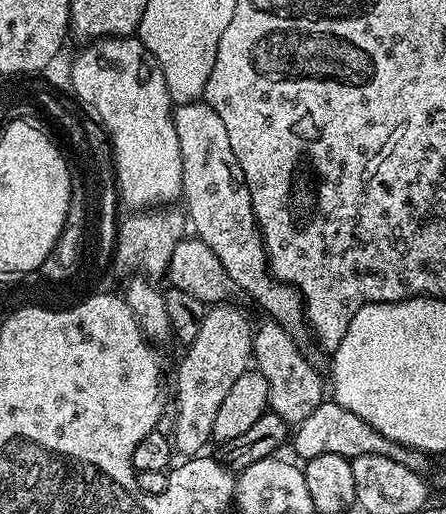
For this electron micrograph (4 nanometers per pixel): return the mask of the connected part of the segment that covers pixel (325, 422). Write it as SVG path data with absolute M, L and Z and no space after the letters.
M325 401L317 405L317 409L313 409L313 413L309 413L309 417L305 417L305 421L301 421L294 428L293 443L294 439L295 451L303 461L313 457L322 457L324 453L337 453L337 457L350 460L365 457L369 453L377 453L413 469L418 475L428 474L428 452L413 451L410 447L403 447L400 443L389 441L381 433L377 433L377 429L373 429L371 425L361 421L355 413L349 413L349 409L345 409L340 403L334 401Z

